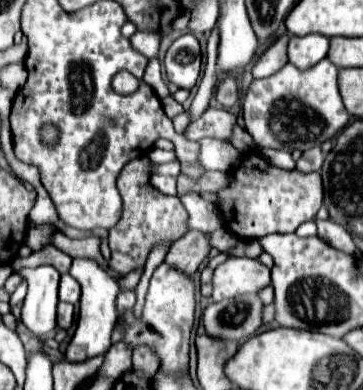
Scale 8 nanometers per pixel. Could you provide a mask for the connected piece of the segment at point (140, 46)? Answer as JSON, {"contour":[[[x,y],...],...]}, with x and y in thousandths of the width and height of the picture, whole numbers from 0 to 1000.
{"contour":[[[372,82],[372,87],[355,97],[355,108],[361,108],[361,118],[366,118],[383,138],[394,138],[394,144],[405,144],[405,149],[421,149],[421,144],[433,144],[433,133],[438,133],[444,97],[438,97],[433,87],[421,87],[421,82]]]}

